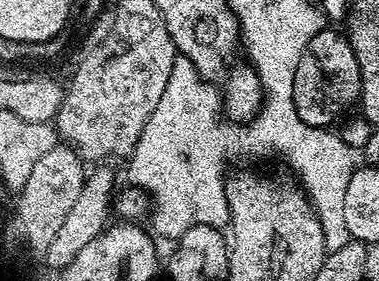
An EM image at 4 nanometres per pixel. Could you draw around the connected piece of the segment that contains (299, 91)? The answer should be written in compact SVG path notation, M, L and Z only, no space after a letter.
M323 26L320 34L308 42L300 63L296 66L296 82L292 86L292 98L300 118L313 128L329 129L349 110L359 103L362 94L360 62L352 50L349 39L341 31L333 32Z

